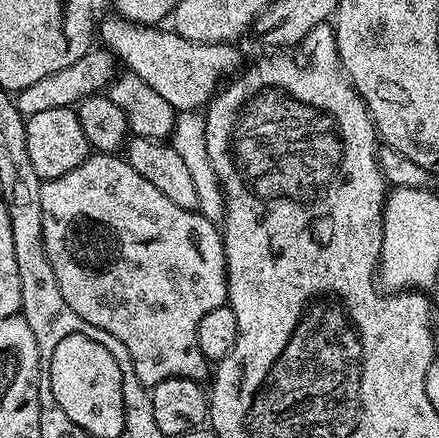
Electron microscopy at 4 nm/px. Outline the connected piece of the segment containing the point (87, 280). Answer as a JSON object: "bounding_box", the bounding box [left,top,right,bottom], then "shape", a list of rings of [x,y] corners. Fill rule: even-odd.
{"bounding_box":[40,154,227,386],"shape":[[[91,154],[87,156],[76,170],[68,170],[68,174],[60,174],[60,178],[52,178],[42,182],[40,190],[40,210],[44,226],[44,246],[48,254],[48,262],[52,262],[52,274],[56,274],[56,282],[64,302],[72,306],[72,310],[84,322],[92,322],[92,326],[100,326],[112,338],[124,342],[124,350],[128,350],[128,358],[132,358],[132,366],[136,370],[136,378],[147,386],[164,382],[168,378],[188,378],[205,381],[208,376],[208,362],[204,354],[200,354],[200,346],[196,342],[196,330],[200,326],[200,318],[212,310],[223,307],[227,303],[226,295],[226,255],[222,245],[222,233],[219,225],[203,216],[197,210],[184,210],[172,202],[172,198],[164,198],[156,186],[133,169],[129,161],[118,154]]]}

